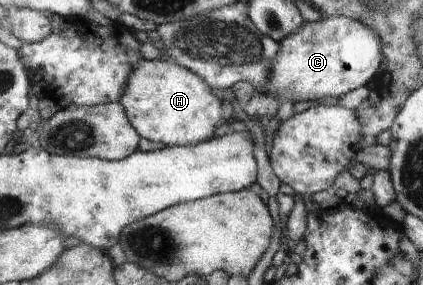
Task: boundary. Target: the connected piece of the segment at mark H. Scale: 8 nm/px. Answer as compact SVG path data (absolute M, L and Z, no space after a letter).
M166 57L144 59L134 69L121 102L142 137L168 146L186 146L212 139L220 123L222 105L205 78Z

